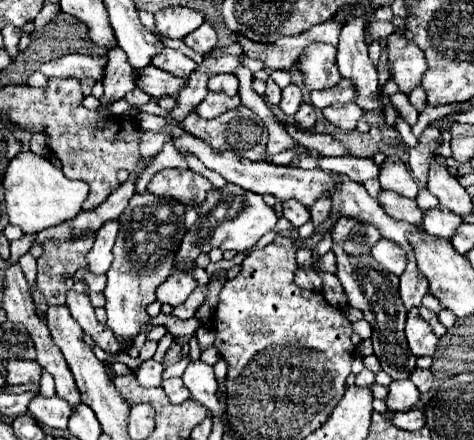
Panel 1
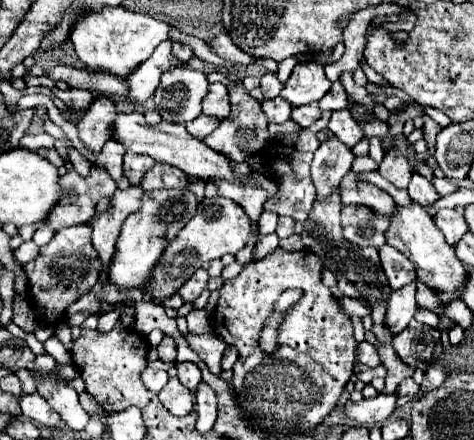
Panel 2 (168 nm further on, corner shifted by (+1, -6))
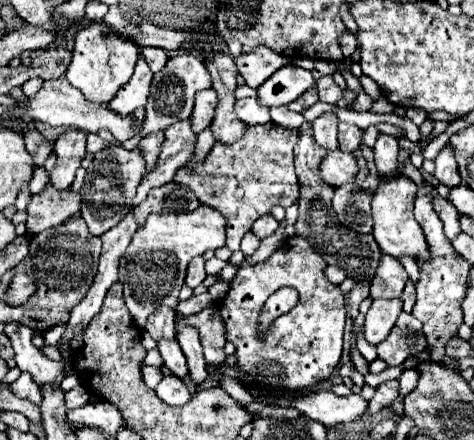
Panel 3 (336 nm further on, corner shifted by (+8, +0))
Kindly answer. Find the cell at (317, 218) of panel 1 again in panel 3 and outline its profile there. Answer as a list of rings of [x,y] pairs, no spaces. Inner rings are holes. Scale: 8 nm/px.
[[[316,118],[312,124],[314,124],[316,146],[322,146],[326,150],[338,150],[338,142],[336,142],[338,118]]]

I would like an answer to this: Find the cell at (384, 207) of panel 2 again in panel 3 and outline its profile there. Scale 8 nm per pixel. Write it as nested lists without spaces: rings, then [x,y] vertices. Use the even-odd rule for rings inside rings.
[[[328,152],[320,164],[320,176],[330,186],[340,186],[344,182],[354,182],[358,164],[352,154],[346,152]]]

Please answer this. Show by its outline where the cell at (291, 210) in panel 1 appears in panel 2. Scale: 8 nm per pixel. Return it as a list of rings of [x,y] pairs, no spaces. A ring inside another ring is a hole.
[[[281,216],[277,224],[277,236],[279,238],[289,238],[295,232],[295,220],[289,216]]]

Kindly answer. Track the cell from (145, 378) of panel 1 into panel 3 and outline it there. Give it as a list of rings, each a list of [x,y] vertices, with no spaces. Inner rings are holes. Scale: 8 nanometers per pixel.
[[[142,366],[142,376],[144,376],[144,382],[150,388],[156,388],[160,384],[160,380],[162,380],[160,368],[154,368],[154,366]]]

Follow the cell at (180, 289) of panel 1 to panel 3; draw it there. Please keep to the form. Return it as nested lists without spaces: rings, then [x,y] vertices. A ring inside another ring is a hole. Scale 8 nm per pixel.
[[[196,256],[190,264],[188,264],[188,272],[186,272],[186,284],[190,288],[196,288],[204,282],[206,278],[206,270],[204,270],[204,258]]]

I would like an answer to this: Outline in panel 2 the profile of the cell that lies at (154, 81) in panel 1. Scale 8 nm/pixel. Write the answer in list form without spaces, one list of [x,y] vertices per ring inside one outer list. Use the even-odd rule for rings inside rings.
[[[61,64],[49,72],[49,78],[55,82],[63,80],[71,88],[127,96],[127,78],[119,78],[119,76],[113,76],[109,72],[101,72],[101,70],[87,70],[87,68],[79,70],[79,68],[71,68],[71,66]]]

